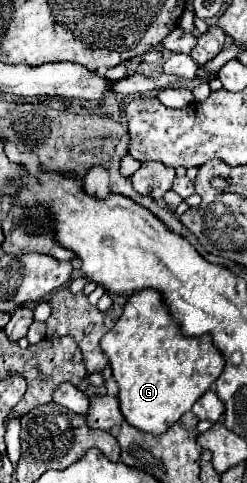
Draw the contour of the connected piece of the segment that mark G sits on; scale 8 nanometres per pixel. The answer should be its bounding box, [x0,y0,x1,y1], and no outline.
[100,290,224,434]

